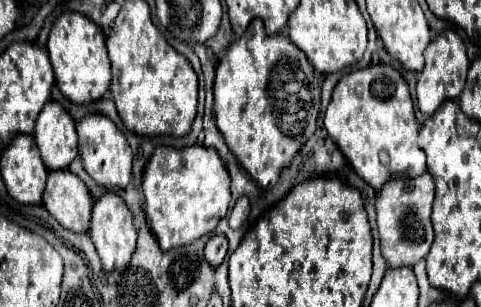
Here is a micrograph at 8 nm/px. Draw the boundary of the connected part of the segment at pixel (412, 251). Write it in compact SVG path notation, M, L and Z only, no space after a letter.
M429 173L419 177L399 177L377 193L377 225L381 235L381 251L389 267L413 267L419 259L427 257L433 243L431 225L431 205L433 205L435 185Z

